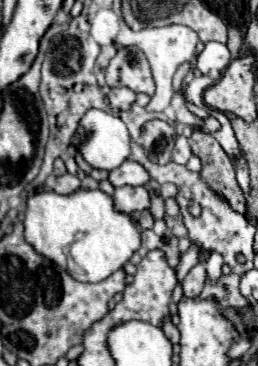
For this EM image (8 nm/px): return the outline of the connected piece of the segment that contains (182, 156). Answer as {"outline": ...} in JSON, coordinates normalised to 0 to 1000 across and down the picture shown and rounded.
{"outline":[[[690,372],[682,404],[674,404],[674,415],[667,415],[667,437],[674,437],[682,448],[721,448],[721,443],[736,437],[736,426],[744,426],[744,415],[736,415],[736,399],[729,399],[729,377]]]}

